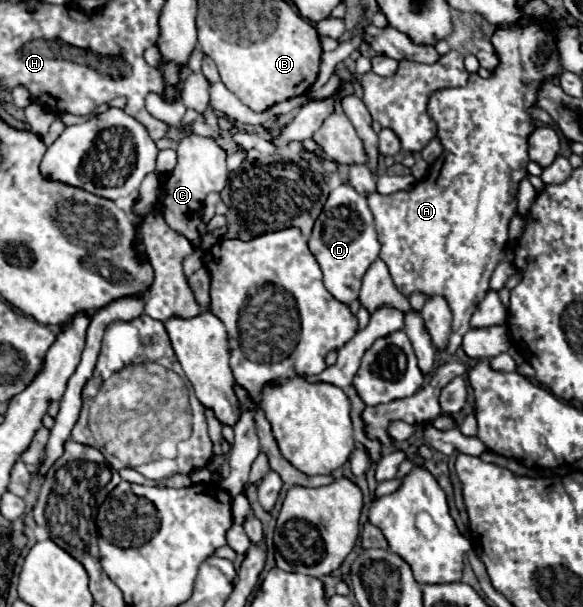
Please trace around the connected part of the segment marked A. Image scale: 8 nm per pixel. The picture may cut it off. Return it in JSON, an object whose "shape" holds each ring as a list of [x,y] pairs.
{"shape":[[[522,16],[514,26],[496,28],[492,46],[500,64],[492,70],[488,80],[478,80],[478,74],[470,74],[466,86],[440,90],[440,94],[430,98],[428,110],[438,124],[436,136],[440,138],[444,152],[428,168],[428,176],[424,176],[422,184],[414,184],[406,192],[400,190],[388,196],[378,192],[368,196],[378,240],[382,244],[380,258],[388,266],[398,292],[404,296],[414,292],[428,296],[436,294],[448,302],[454,314],[448,354],[456,352],[462,336],[470,330],[470,316],[490,290],[490,276],[502,260],[502,250],[508,240],[508,224],[516,214],[518,184],[526,176],[528,138],[536,128],[532,106],[536,106],[538,90],[542,82],[554,80],[562,72],[554,34],[528,16]]]}

